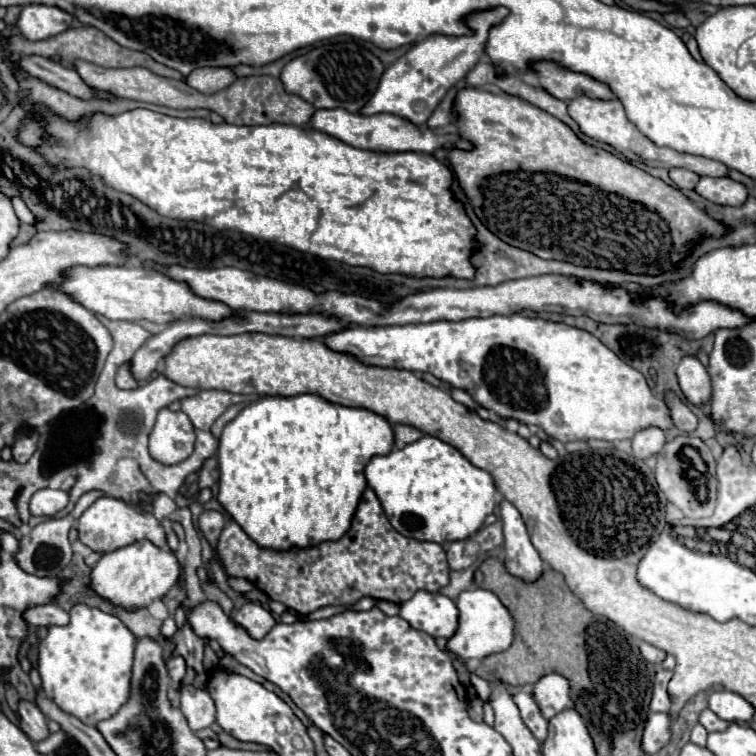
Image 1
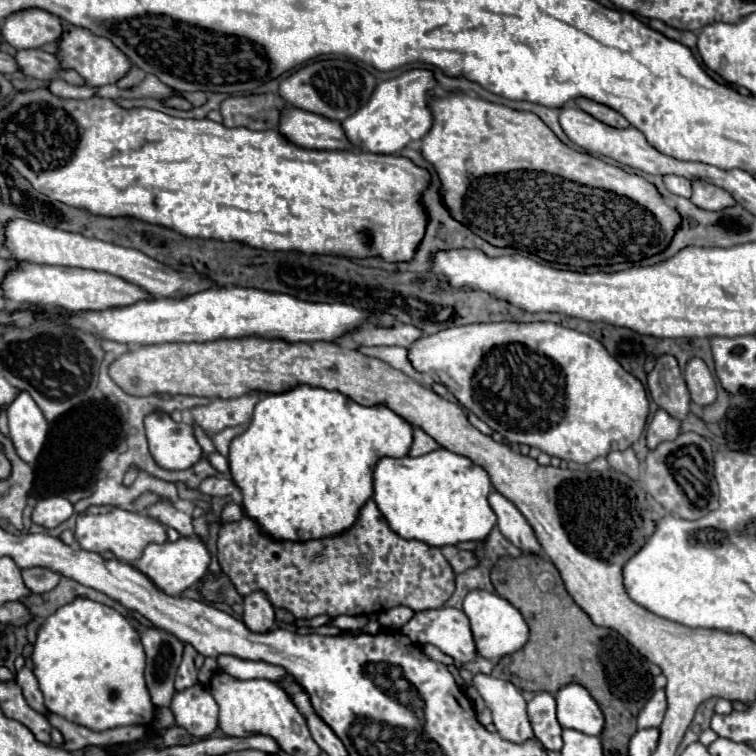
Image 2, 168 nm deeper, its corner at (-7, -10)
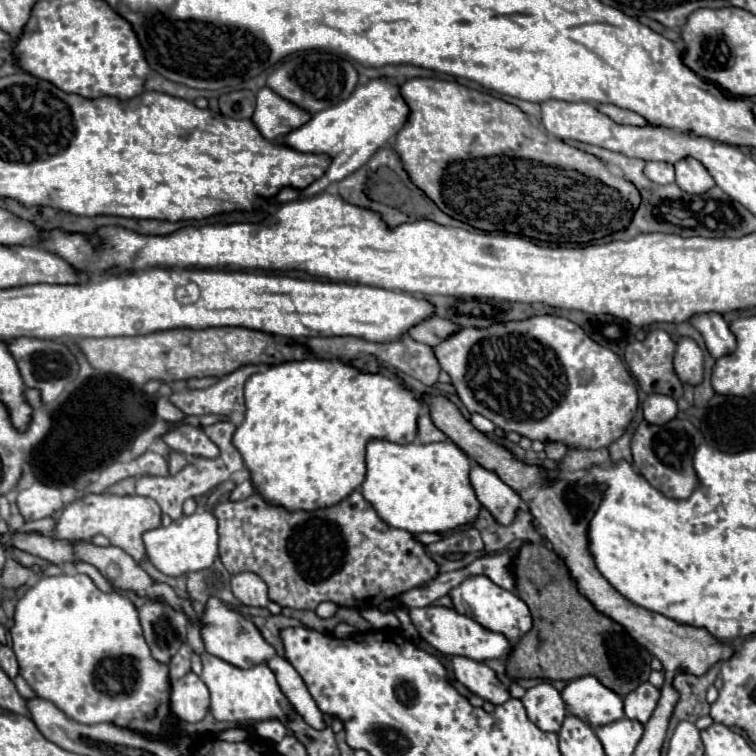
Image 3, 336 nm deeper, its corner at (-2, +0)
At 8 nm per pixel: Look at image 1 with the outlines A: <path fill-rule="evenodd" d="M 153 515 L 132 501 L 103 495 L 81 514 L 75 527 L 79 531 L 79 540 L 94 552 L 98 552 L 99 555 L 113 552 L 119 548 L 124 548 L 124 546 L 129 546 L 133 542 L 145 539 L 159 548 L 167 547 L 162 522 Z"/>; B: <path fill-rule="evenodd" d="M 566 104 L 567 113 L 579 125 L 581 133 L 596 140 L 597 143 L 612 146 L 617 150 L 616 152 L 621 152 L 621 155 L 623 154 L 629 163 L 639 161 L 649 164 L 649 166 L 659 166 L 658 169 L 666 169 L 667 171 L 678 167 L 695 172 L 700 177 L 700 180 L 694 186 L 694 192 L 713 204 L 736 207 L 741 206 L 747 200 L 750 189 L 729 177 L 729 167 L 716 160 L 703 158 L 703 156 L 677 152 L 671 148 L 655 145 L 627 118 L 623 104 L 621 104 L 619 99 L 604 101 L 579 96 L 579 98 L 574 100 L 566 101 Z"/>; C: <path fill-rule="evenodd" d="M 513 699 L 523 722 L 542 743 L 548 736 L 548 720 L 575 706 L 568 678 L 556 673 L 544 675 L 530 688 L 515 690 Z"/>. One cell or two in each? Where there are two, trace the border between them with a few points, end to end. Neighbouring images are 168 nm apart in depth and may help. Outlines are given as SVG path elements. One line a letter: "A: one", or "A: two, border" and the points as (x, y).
A: one
B: two, border (700, 177), (703, 175), (728, 177)
C: two, border (530, 687), (540, 713), (547, 721)

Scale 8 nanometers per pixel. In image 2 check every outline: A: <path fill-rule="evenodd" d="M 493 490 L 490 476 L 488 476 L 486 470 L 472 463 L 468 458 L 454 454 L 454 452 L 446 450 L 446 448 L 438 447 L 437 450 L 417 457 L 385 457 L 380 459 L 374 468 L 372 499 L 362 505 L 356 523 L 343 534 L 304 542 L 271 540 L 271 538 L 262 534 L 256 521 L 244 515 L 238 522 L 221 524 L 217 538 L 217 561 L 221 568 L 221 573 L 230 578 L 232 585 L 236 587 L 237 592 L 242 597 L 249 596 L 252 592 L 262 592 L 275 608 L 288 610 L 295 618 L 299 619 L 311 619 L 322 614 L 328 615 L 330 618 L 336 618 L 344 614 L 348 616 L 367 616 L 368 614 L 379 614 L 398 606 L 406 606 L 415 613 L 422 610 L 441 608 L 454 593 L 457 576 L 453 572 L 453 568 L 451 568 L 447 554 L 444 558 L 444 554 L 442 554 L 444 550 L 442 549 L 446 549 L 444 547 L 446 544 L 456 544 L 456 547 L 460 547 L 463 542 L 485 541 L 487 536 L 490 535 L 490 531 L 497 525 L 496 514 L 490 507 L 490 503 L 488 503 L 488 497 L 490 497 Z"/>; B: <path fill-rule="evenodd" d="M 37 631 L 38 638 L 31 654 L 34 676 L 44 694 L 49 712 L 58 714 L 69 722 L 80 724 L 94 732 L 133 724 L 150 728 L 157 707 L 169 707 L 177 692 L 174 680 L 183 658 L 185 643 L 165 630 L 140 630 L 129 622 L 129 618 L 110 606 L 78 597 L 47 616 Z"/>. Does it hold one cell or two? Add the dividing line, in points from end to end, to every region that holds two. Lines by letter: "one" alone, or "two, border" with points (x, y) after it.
A: two, border (372, 498), (387, 524), (399, 535), (405, 539), (417, 539), (441, 549)
B: two, border (140, 630), (139, 636), (145, 656), (143, 671), (145, 688), (151, 702), (156, 707)

